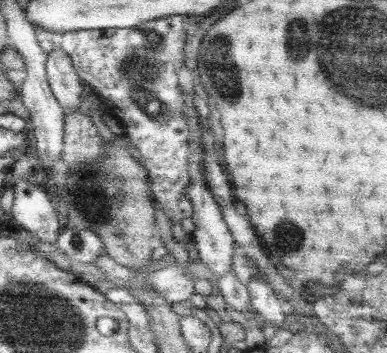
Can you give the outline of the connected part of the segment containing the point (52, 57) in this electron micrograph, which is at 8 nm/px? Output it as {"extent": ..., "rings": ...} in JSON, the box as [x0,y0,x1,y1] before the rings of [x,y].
{"extent":[45,48,83,113],"rings":[[[61,48],[51,50],[47,53],[45,71],[52,95],[54,95],[56,100],[62,105],[64,112],[69,113],[73,111],[80,104],[83,88],[81,78],[78,76],[70,56],[64,53]]]}

